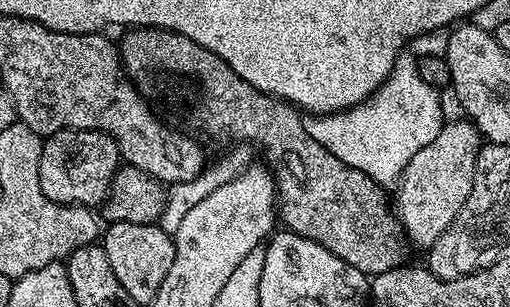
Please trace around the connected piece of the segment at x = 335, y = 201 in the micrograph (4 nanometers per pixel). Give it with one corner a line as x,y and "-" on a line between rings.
156,26
129,28
119,41
122,67
130,82
149,100
158,98
169,110
185,114
189,110
189,122
201,134
217,138
226,134
229,138
242,138
245,142
257,141
265,149
267,157
273,161
271,170
275,177
277,208
284,227
295,231
305,239
315,240
347,264
359,268
366,276
382,274
393,270
406,261
407,239
396,216
391,198
385,195
386,187
351,168
339,160
323,144
319,144
307,132
302,111
259,92
247,80
239,77
215,52
195,44
187,36
176,34
174,30
159,30

